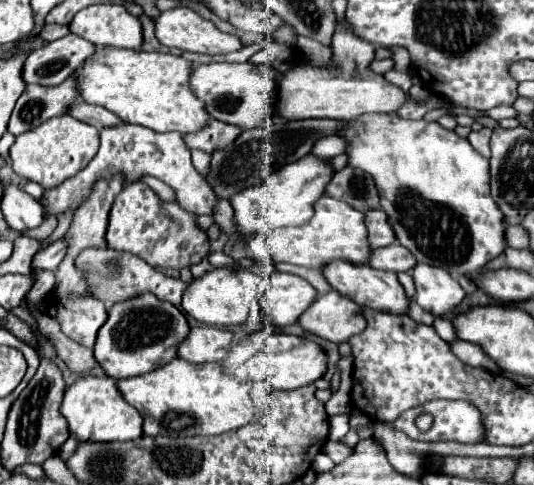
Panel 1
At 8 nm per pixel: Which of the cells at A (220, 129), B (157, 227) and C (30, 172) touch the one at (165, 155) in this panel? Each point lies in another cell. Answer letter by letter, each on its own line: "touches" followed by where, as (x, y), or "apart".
A: touches (185, 142)
B: touches (183, 209)
C: touches (83, 167)

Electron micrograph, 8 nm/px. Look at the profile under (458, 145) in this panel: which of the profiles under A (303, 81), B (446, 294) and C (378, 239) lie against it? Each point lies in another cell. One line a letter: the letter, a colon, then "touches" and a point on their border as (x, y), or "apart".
A: touches (372, 112)
B: touches (437, 266)
C: touches (389, 223)

